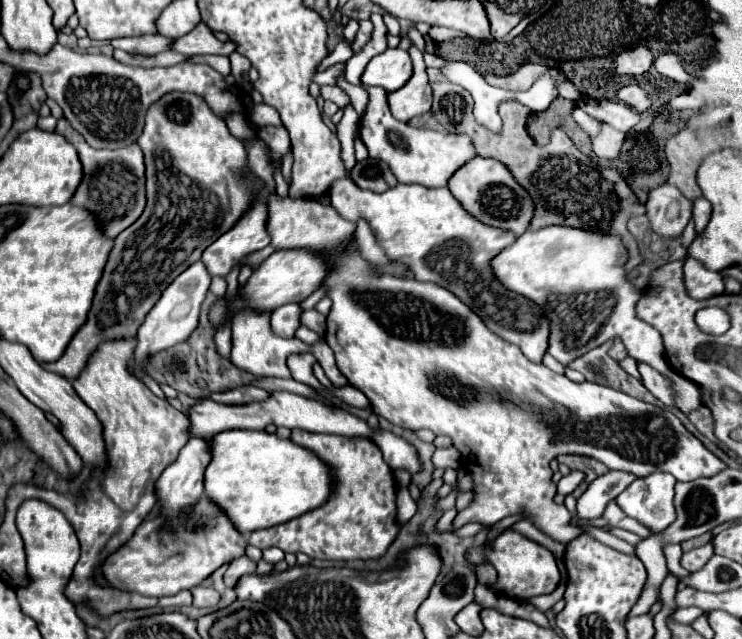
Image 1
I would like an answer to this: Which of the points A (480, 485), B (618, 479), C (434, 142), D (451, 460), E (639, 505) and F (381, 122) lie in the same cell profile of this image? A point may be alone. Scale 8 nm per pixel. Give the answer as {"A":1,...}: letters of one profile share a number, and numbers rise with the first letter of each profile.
{"A":1,"B":2,"C":3,"D":4,"E":5,"F":3}

